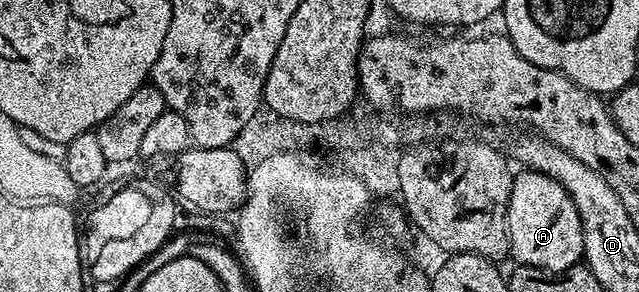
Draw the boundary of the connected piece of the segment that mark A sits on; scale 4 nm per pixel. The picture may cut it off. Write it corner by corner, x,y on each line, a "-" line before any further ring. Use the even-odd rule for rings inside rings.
520,171
512,178
510,203
508,204
508,247
516,265
529,265
546,273
564,273
574,265
581,264
584,255
582,223
578,207
557,181
551,181
545,173

